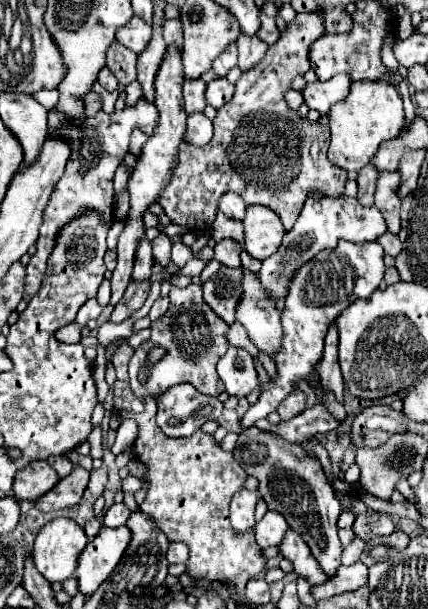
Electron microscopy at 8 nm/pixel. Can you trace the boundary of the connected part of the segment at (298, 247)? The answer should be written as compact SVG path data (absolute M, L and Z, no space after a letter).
M341 195L341 197L321 197L321 199L307 199L293 229L283 235L283 241L279 249L263 259L263 267L257 273L257 279L265 291L269 291L269 297L279 303L287 297L287 289L295 277L295 273L309 263L319 251L337 247L339 239L351 241L351 243L365 243L375 241L379 235L387 231L387 225L375 207L361 207L357 199Z

